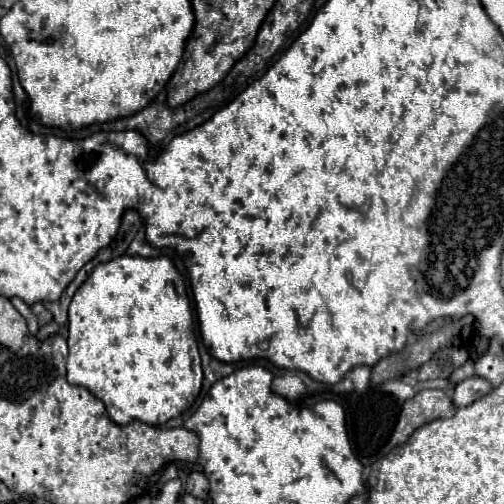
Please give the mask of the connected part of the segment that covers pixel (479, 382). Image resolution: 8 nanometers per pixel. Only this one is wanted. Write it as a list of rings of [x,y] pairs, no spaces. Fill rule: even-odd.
[[[469,377],[469,379],[465,379],[465,381],[455,385],[453,403],[455,403],[455,407],[465,407],[465,405],[471,405],[477,399],[485,397],[491,391],[493,391],[493,387],[491,387],[491,383],[487,379],[483,379],[483,377]]]

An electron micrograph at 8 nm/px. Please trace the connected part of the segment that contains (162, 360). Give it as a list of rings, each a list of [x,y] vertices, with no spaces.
[[[123,255],[93,269],[89,279],[77,289],[68,309],[67,381],[87,387],[103,401],[109,417],[117,425],[141,421],[147,425],[163,425],[191,407],[201,393],[203,371],[197,351],[189,339],[177,339],[177,325],[189,325],[187,297],[179,285],[183,283],[169,257],[131,257]]]

